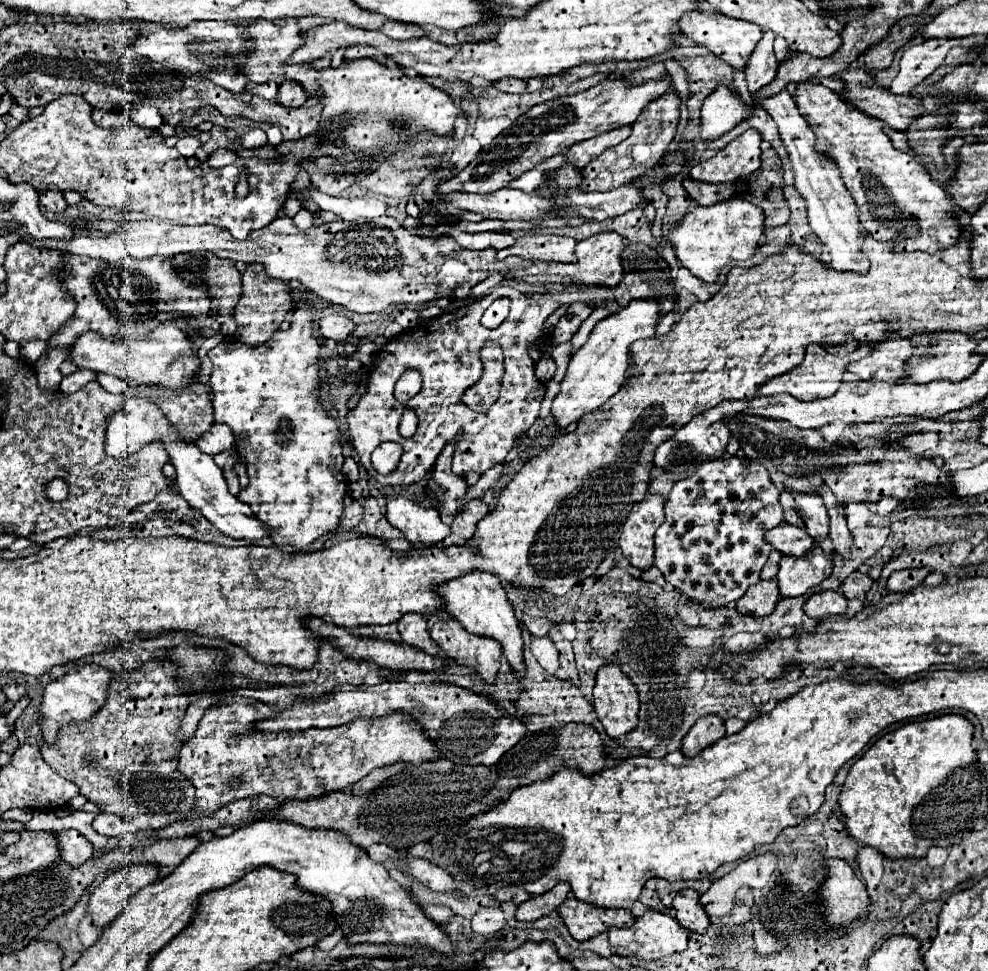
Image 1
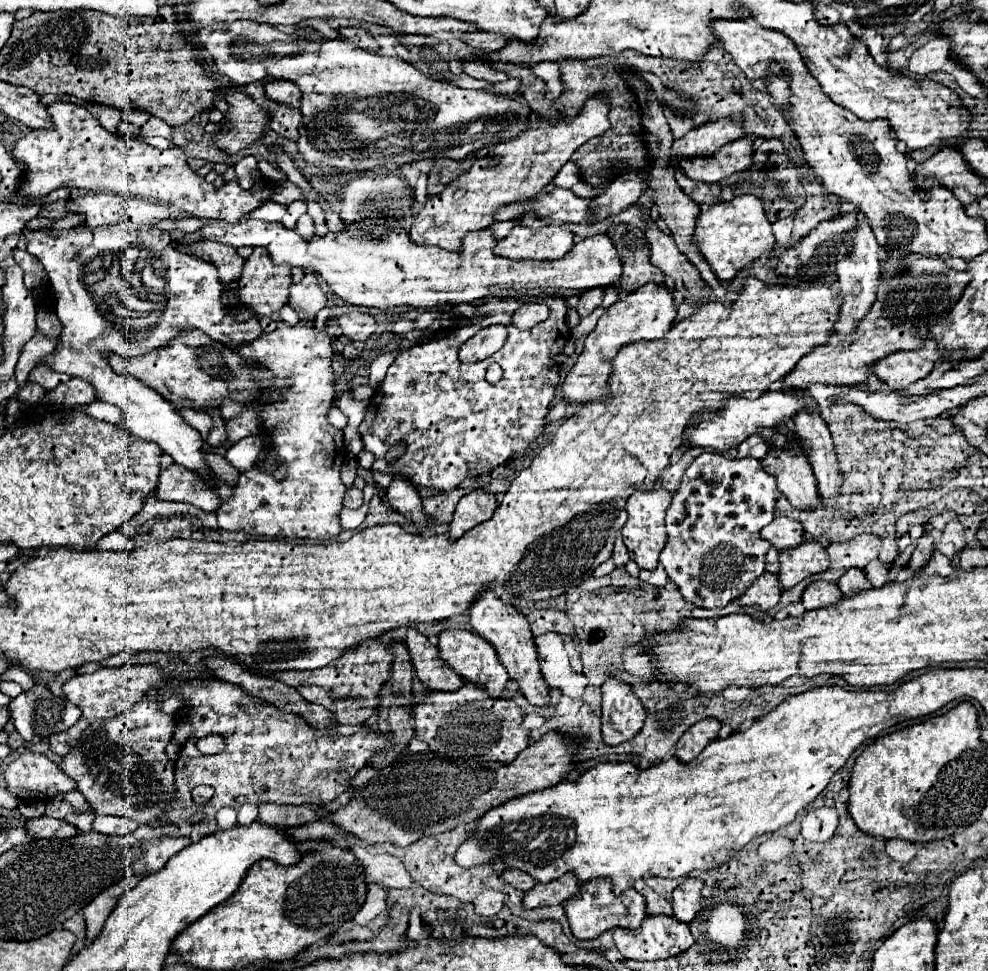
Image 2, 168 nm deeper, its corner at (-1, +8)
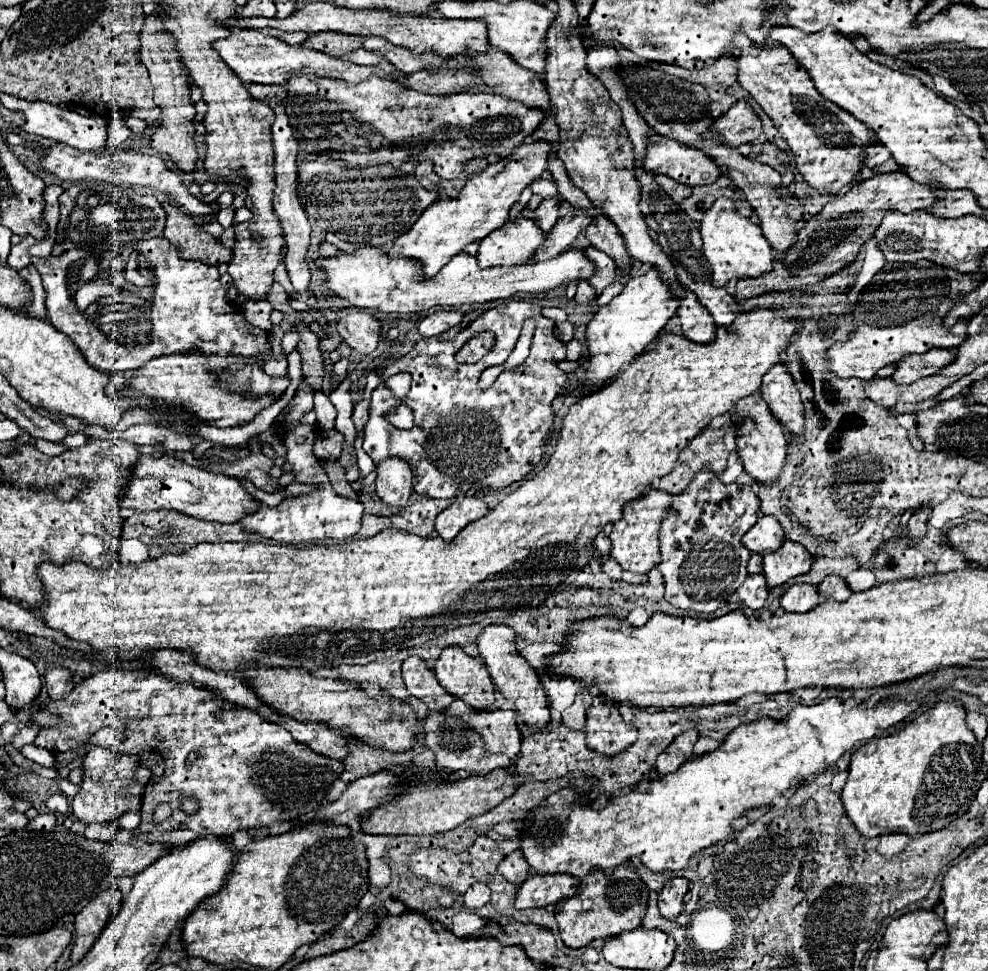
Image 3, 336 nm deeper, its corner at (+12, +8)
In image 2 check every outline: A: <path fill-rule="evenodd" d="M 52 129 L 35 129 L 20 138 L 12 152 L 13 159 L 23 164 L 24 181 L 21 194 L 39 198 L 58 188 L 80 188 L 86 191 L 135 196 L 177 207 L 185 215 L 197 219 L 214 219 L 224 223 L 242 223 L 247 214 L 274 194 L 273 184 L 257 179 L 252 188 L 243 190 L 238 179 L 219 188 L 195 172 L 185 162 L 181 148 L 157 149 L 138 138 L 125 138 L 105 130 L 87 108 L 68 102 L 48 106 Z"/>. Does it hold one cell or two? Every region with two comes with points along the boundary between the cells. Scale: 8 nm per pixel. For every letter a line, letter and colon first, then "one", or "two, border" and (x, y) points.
A: one

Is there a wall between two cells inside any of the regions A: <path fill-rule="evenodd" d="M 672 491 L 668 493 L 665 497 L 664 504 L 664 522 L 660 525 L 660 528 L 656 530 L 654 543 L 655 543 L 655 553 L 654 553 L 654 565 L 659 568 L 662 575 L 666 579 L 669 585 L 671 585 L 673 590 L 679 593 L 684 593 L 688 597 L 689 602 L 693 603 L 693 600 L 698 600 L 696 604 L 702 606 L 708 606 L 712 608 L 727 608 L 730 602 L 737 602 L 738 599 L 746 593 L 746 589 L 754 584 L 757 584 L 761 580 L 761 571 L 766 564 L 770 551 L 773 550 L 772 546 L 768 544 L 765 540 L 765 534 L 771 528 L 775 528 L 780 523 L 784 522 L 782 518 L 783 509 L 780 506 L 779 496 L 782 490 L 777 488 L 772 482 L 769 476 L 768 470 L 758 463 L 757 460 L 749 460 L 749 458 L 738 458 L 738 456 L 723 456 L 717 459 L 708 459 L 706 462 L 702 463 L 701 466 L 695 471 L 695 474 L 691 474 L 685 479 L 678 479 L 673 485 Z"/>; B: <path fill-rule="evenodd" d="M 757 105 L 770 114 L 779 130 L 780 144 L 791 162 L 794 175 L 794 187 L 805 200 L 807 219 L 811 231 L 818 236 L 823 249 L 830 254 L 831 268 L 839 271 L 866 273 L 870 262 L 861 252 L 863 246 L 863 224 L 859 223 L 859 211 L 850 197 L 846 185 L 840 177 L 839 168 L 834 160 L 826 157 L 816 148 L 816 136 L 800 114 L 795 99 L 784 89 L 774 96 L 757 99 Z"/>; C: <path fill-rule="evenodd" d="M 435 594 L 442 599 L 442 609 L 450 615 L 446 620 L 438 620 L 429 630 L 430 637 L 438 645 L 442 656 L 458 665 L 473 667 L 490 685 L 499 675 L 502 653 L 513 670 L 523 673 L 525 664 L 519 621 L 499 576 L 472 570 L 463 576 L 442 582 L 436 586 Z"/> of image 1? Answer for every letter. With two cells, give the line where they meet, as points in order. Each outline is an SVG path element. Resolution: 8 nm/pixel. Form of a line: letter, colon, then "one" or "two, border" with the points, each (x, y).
A: one
B: one
C: two, border (450, 617), (452, 616), (472, 633), (493, 637), (500, 645), (502, 652)

